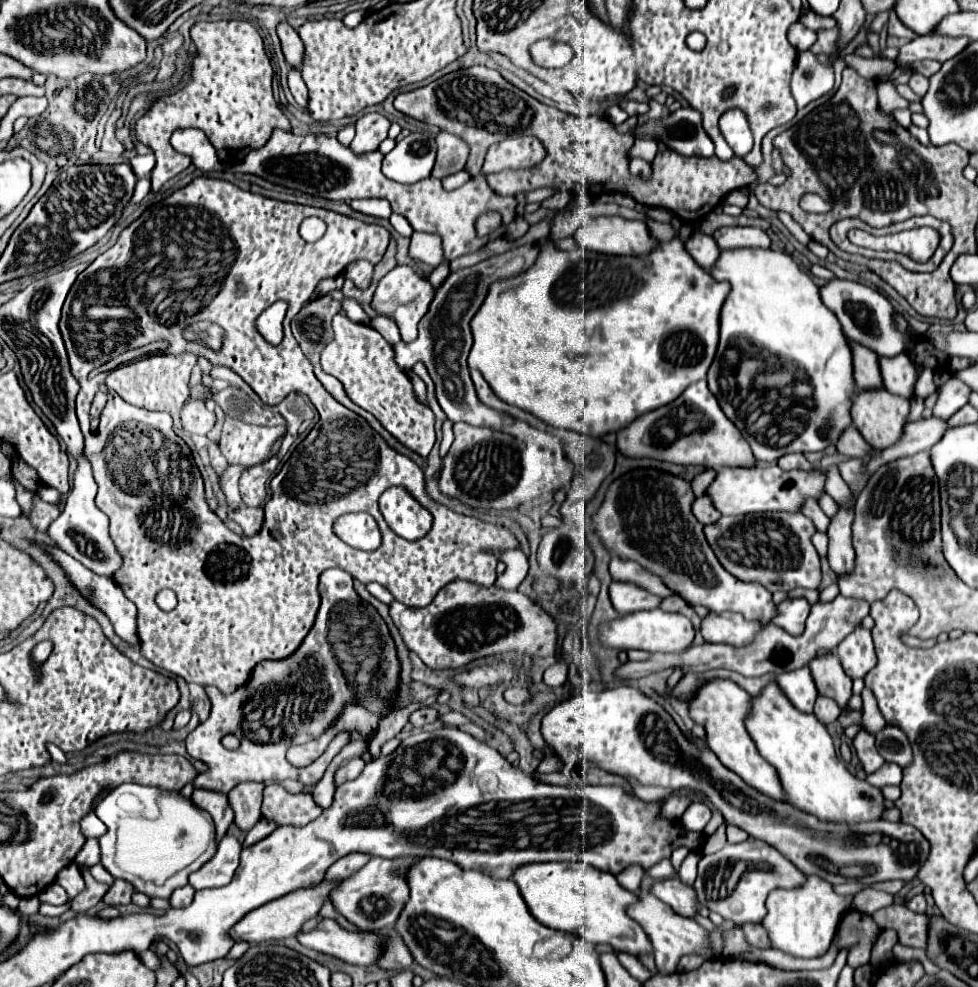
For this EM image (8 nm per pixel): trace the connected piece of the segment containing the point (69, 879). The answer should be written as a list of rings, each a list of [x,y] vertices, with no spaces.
[[[71,863],[63,871],[59,871],[55,882],[67,891],[69,899],[73,899],[79,891],[83,891],[83,877],[81,877],[81,871],[77,869],[75,863]]]

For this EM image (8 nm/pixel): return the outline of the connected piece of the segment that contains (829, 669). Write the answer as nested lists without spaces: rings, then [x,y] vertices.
[[[825,653],[821,657],[815,657],[809,663],[809,669],[819,695],[833,697],[843,709],[847,699],[851,697],[851,677],[847,677],[847,673],[843,671],[839,657],[835,653]]]

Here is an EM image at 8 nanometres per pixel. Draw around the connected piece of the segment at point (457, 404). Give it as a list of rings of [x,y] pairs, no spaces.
[[[521,245],[521,247],[515,247],[507,253],[501,253],[495,259],[489,257],[473,267],[451,271],[449,277],[435,291],[435,299],[431,301],[429,311],[419,321],[419,337],[407,345],[401,345],[401,343],[393,345],[395,363],[399,365],[399,369],[407,371],[417,361],[421,361],[427,367],[427,371],[435,383],[435,389],[437,389],[437,401],[439,401],[441,409],[445,411],[445,415],[453,423],[465,421],[471,425],[485,425],[485,427],[493,427],[497,431],[511,433],[519,439],[525,435],[527,423],[513,419],[505,413],[499,413],[495,409],[489,409],[489,407],[481,405],[481,401],[477,399],[475,387],[473,387],[473,381],[471,381],[469,369],[467,369],[467,355],[469,355],[469,349],[473,343],[469,323],[471,323],[473,315],[477,313],[477,309],[481,307],[483,299],[487,297],[489,285],[493,281],[501,281],[501,279],[513,277],[515,273],[529,269],[535,263],[537,253],[539,253],[537,245]]]

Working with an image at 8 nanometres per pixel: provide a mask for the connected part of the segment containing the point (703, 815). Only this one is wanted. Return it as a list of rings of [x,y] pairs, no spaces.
[[[691,803],[681,815],[681,823],[687,831],[703,831],[711,819],[711,809],[705,803]]]

